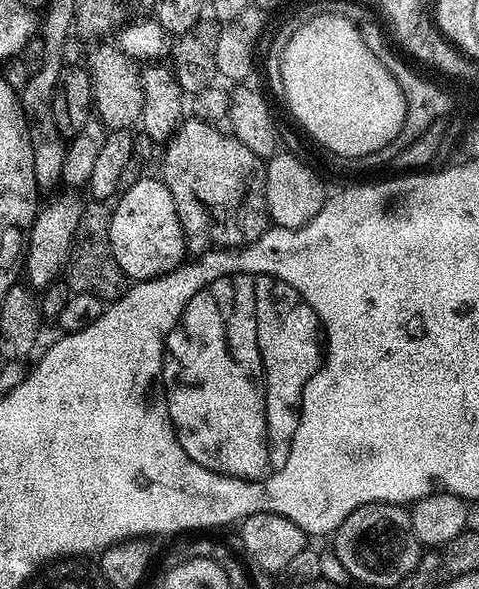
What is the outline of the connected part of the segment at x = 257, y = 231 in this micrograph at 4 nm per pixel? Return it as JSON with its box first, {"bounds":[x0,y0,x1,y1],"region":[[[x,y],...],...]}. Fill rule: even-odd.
{"bounds":[161,120,267,247],"region":[[[184,120],[164,149],[161,180],[173,195],[179,221],[187,233],[209,235],[219,247],[242,247],[252,245],[267,232],[264,158],[249,151],[234,135],[221,135],[210,120]]]}

